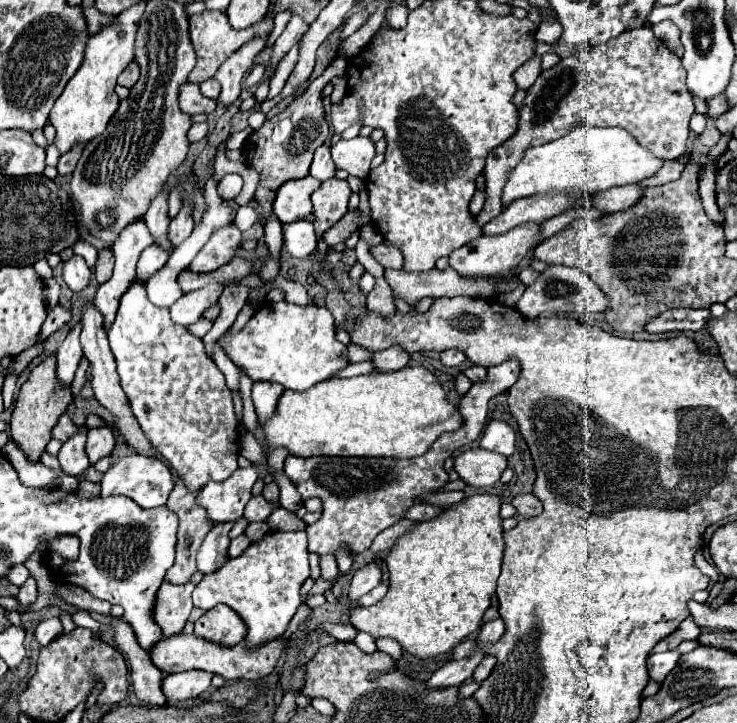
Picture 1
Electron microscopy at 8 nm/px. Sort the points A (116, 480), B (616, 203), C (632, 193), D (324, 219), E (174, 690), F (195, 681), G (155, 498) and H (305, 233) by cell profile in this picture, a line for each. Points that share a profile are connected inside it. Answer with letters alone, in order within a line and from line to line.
A G
B C
D
E F
H

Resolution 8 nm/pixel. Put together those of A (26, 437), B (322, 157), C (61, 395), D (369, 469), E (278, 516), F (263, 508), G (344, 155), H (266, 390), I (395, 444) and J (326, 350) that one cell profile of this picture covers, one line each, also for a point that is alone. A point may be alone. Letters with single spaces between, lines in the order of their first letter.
A C
B
D
E
F
G
H
I
J

